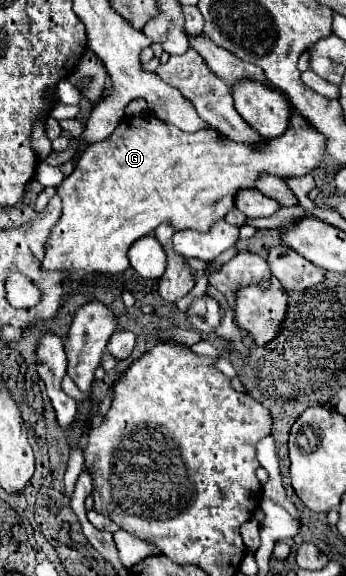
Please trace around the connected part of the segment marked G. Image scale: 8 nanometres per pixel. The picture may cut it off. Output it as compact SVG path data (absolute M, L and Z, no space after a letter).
M296 110L292 112L282 136L276 136L274 140L264 138L256 148L250 144L238 144L208 124L190 134L158 120L154 114L124 118L112 136L102 142L94 142L84 150L74 172L58 186L58 196L62 198L64 208L62 218L52 228L42 268L66 270L72 280L84 280L90 272L124 272L130 266L130 246L138 238L154 232L158 224L172 222L176 230L196 228L200 232L208 232L212 224L224 220L224 216L234 210L236 192L242 188L254 188L260 174L280 178L304 176L324 164L324 154L326 136L312 128L312 124Z

